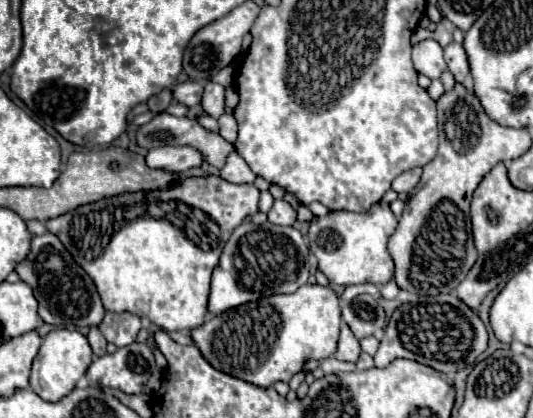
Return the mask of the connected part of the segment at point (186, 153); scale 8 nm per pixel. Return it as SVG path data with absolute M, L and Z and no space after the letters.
M155 147L147 153L147 165L153 169L167 169L185 173L191 167L203 165L203 155L195 147Z

